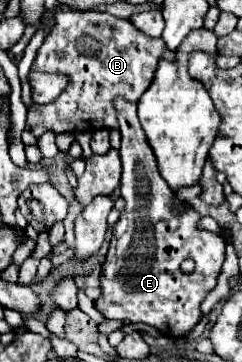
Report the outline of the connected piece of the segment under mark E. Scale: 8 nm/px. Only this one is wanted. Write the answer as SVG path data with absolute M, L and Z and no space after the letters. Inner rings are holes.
M117 101L117 113L123 163L119 193L127 205L113 225L111 245L99 277L101 297L95 299L95 309L105 319L145 323L165 337L187 337L203 317L203 299L217 285L225 259L225 241L221 235L197 227L201 215L195 207L185 205L179 209L181 213L171 209L175 195L159 175L153 149L137 121L137 105ZM185 259L195 261L191 273L183 273L179 267Z

